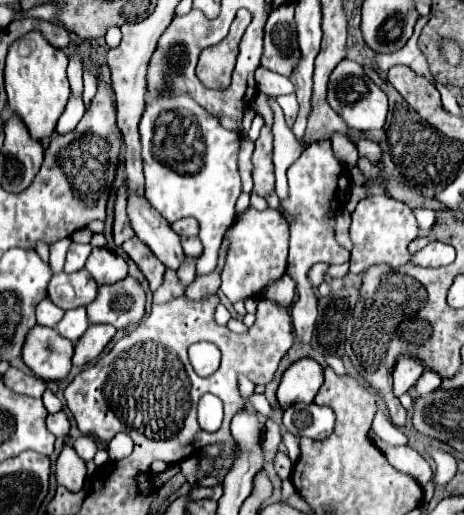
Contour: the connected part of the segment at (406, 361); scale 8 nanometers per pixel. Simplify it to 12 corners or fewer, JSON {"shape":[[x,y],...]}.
{"shape":[[401,355],[393,369],[393,393],[407,393],[423,373],[423,363]]}

